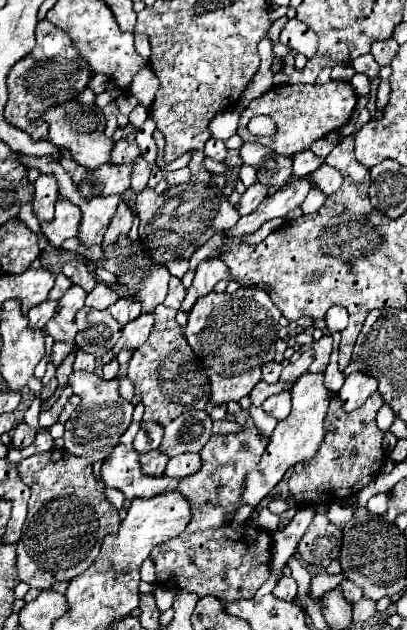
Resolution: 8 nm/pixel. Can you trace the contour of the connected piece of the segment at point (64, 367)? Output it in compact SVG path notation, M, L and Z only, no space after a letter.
M75 344L76 350L69 354L60 365L57 366L56 370L56 379L58 380L58 384L65 385L68 381L69 376L73 372L73 363L75 360L75 355L77 350L79 349L78 346Z

